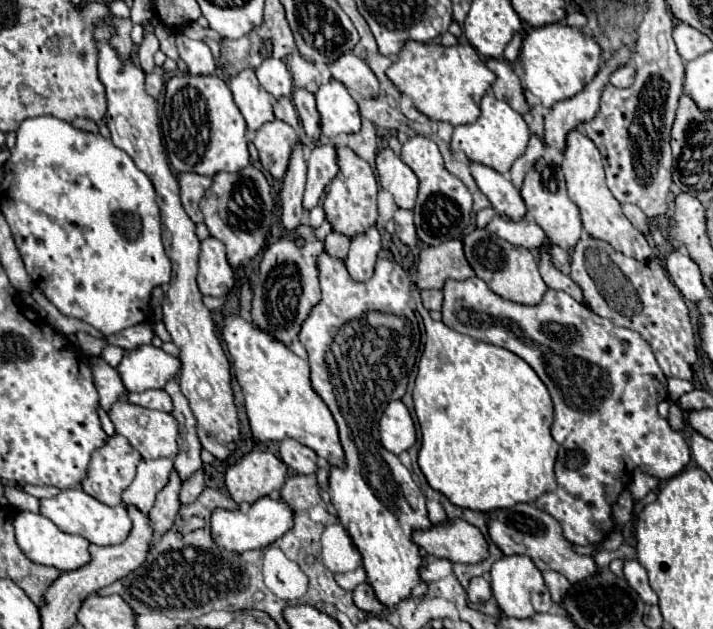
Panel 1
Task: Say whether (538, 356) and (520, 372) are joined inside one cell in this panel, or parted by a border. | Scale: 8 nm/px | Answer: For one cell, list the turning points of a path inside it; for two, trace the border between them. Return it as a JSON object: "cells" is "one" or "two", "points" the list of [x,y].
{"cells":"two","points":[[477,339],[491,345],[498,345],[503,347],[503,349],[508,349],[521,357],[523,361],[526,361],[549,390],[555,415]]}

